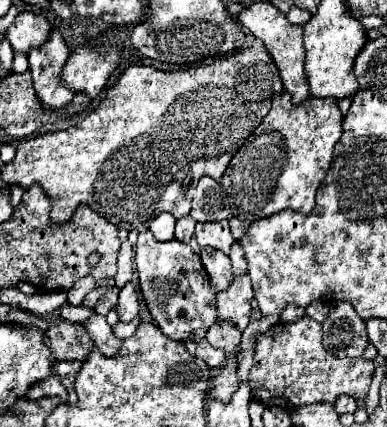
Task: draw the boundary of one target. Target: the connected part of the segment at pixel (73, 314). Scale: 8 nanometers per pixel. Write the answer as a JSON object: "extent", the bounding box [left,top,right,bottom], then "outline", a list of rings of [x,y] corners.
{"extent":[59,304,95,323],"outline":[[[64,304],[59,309],[60,315],[71,323],[80,323],[92,316],[95,311],[92,308],[78,305],[77,307]]]}

